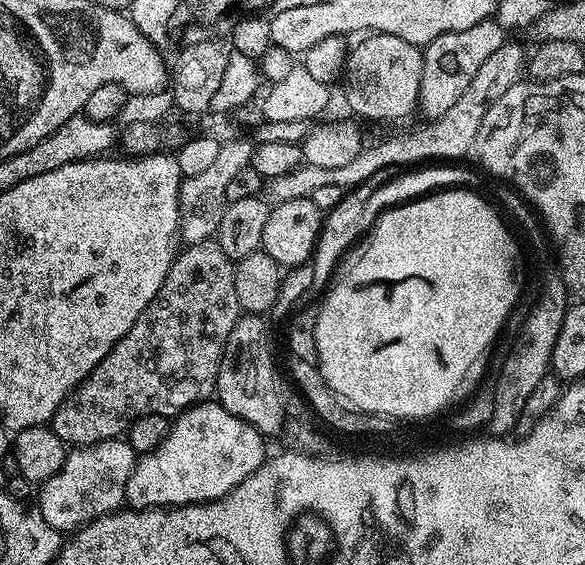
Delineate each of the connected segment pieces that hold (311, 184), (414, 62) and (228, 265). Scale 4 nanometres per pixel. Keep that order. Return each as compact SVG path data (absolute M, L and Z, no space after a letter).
M479 83L471 84L466 95L458 98L458 102L454 102L454 106L450 106L450 110L446 110L446 114L442 114L437 120L425 123L425 128L416 128L413 132L402 133L401 136L388 136L385 140L378 141L377 144L370 145L369 143L346 166L335 166L333 169L327 169L326 166L314 166L301 162L297 168L278 174L273 180L267 181L267 199L281 204L287 200L303 196L310 198L314 194L314 190L329 185L351 190L358 187L359 184L368 184L371 181L371 176L376 176L383 168L392 168L395 164L416 166L421 162L459 161L456 160L459 156L473 151L480 119L486 114L490 103L489 97L479 96L480 87Z
M385 32L368 34L361 40L347 55L352 60L352 98L346 102L347 107L352 112L360 108L356 116L364 120L400 120L410 115L420 95L417 77L424 66L421 49Z
M215 239L187 245L172 261L166 282L162 282L162 290L158 290L150 306L142 310L138 322L130 326L127 334L112 347L110 354L98 362L96 369L52 415L50 427L61 442L66 446L83 446L114 440L123 437L129 426L146 414L175 418L193 404L211 401L216 390L224 343L242 315L234 292L234 274L234 262L222 254L222 246Z

